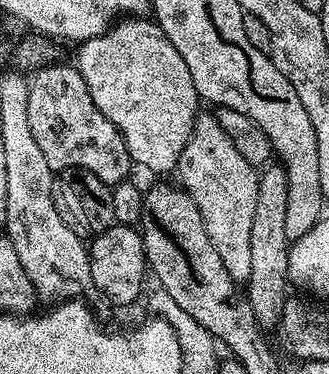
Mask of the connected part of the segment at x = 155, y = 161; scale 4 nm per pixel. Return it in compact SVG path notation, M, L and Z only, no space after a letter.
M124 16L109 26L105 34L79 43L77 50L80 51L74 65L82 80L86 80L86 88L90 88L90 100L94 100L98 112L118 128L133 163L160 174L156 176L173 173L182 156L182 148L186 148L186 140L190 140L196 116L202 110L200 93L194 88L194 80L190 80L190 68L186 68L186 60L182 60L178 48L166 40L162 28L151 17Z

